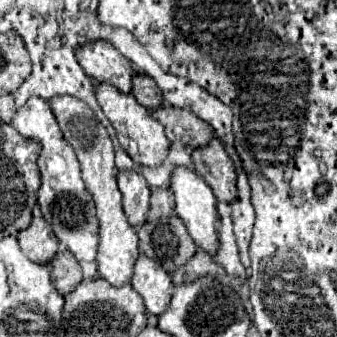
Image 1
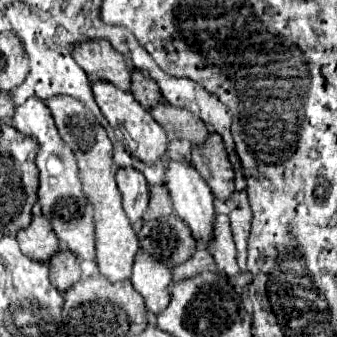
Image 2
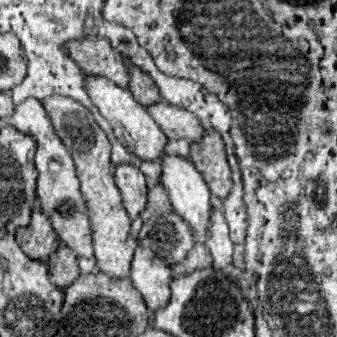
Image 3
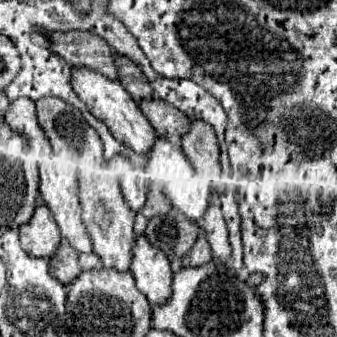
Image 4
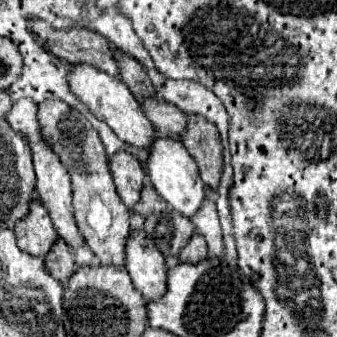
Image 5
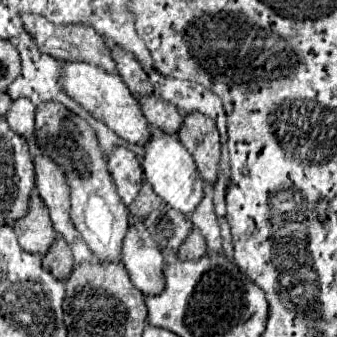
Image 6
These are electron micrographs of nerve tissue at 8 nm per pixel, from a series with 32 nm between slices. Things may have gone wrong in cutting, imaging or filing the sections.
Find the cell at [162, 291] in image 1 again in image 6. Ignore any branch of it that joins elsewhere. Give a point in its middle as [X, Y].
[141, 256]

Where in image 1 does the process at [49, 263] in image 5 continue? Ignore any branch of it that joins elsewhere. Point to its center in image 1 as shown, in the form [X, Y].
[66, 272]

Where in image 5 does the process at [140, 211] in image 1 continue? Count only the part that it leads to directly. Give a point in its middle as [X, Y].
[127, 171]

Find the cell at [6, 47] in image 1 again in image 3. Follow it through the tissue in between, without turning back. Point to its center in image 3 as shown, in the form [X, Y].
[0, 62]

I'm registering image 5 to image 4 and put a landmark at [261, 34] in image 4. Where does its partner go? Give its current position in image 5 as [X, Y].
[265, 35]

